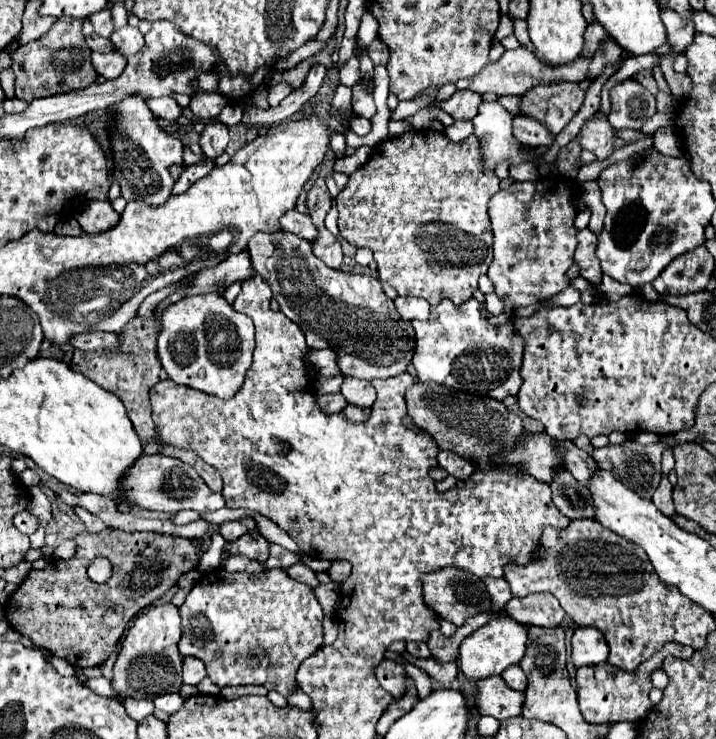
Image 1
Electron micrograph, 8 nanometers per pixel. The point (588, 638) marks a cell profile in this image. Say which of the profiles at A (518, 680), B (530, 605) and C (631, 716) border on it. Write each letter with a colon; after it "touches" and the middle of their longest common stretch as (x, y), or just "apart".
A: apart
B: apart
C: touches (592, 665)

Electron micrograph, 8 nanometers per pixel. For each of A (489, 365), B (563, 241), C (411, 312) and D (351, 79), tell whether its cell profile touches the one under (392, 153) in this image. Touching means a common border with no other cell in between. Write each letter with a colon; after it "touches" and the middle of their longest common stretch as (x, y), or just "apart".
A: touches (451, 301)
B: touches (491, 230)
C: touches (416, 297)
D: apart

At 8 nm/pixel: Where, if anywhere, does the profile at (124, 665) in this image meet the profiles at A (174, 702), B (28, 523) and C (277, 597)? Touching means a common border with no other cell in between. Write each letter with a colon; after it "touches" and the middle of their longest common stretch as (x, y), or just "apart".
A: touches (164, 693)
B: apart
C: touches (181, 633)

